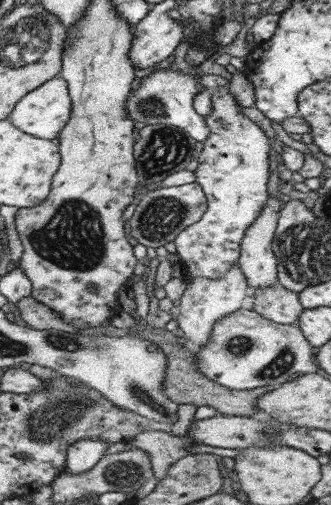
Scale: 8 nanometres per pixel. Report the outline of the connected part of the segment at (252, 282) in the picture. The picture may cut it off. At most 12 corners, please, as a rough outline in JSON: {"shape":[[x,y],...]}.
{"shape":[[268,194],[240,239],[249,291],[277,281],[271,240],[281,205]]}

